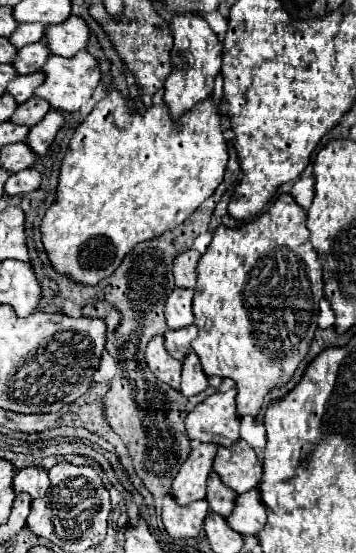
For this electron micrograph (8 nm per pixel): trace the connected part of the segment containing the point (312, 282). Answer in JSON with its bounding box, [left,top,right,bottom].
[191,194,323,416]

